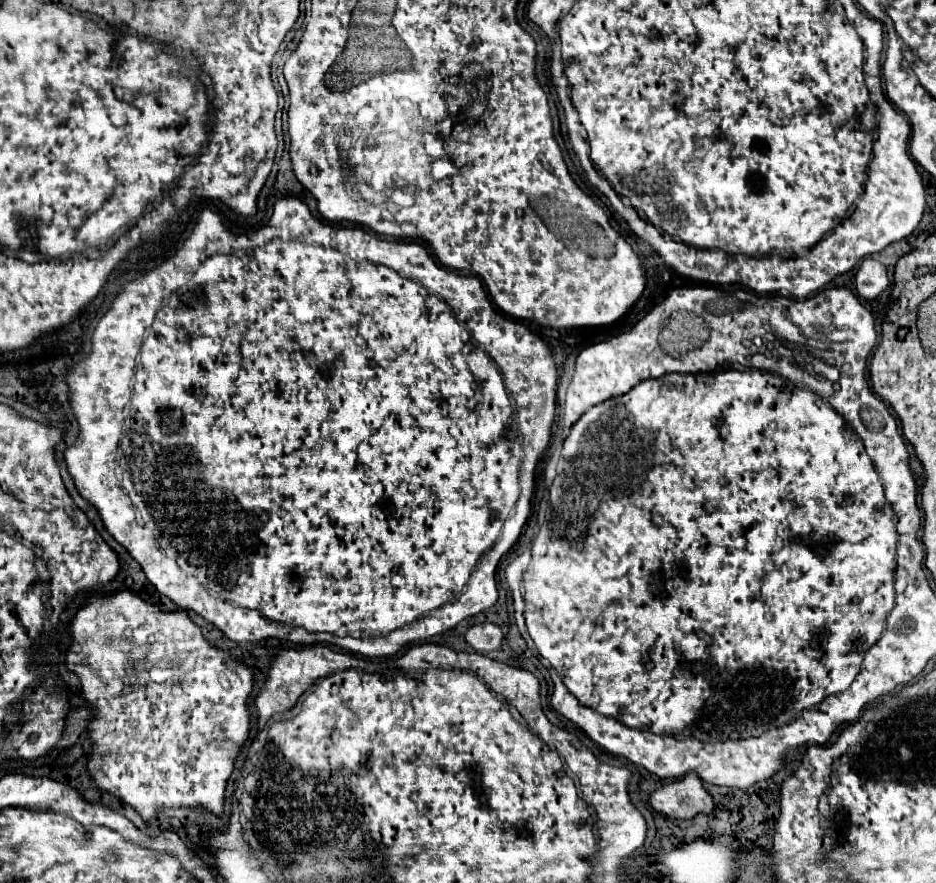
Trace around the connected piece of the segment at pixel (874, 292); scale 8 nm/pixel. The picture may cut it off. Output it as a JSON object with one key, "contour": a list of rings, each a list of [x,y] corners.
{"contour":[[[865,257],[857,277],[855,277],[855,289],[863,299],[875,299],[889,287],[889,275],[887,267],[877,261],[875,257]]]}

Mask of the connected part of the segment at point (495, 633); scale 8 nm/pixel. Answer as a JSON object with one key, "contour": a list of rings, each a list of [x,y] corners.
{"contour":[[[479,623],[479,625],[473,625],[469,627],[467,635],[465,635],[467,643],[479,651],[479,653],[489,653],[489,651],[495,651],[501,641],[503,641],[503,631],[499,625],[495,623]]]}

